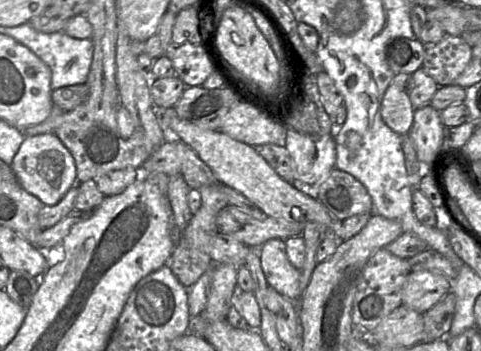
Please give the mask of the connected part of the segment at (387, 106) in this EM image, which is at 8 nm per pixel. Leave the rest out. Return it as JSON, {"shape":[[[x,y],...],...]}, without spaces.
{"shape":[[[391,83],[381,101],[381,117],[385,124],[399,135],[406,135],[413,125],[414,110],[408,94]]]}

